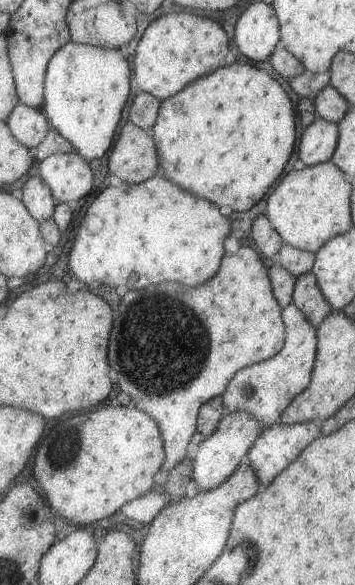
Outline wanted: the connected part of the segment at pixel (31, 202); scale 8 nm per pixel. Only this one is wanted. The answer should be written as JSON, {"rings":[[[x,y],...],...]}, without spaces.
{"rings":[[[39,174],[30,178],[23,186],[19,197],[26,203],[38,222],[50,220],[54,216],[58,200],[54,197],[50,186]]]}

